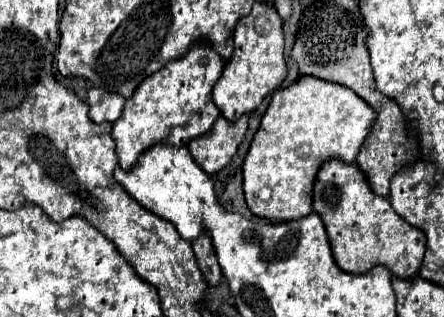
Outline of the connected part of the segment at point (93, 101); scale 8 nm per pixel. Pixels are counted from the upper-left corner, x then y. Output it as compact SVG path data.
M91 88L87 96L87 104L89 104L89 118L95 124L101 124L101 122L113 124L115 120L119 120L123 112L125 98L117 94L107 94L101 88Z

